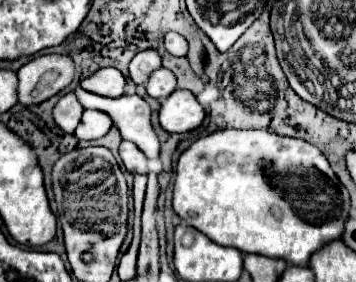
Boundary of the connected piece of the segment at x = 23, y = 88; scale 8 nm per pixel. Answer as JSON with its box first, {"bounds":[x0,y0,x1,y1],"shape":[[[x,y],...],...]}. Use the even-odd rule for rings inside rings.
{"bounds":[18,54,74,106],"shape":[[[46,54],[32,58],[18,70],[18,104],[20,106],[36,106],[62,88],[66,88],[74,78],[74,62],[70,56]],[[48,72],[56,72],[58,78],[50,84],[42,84],[42,76]]]}

